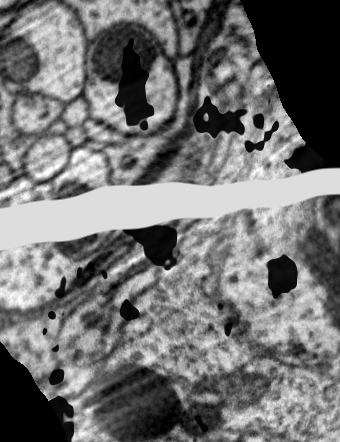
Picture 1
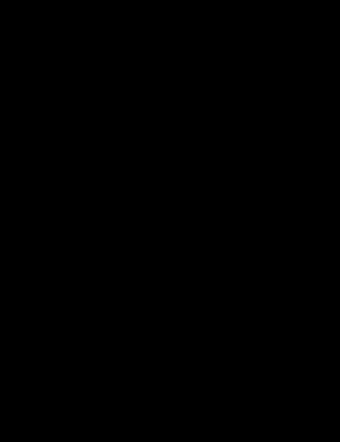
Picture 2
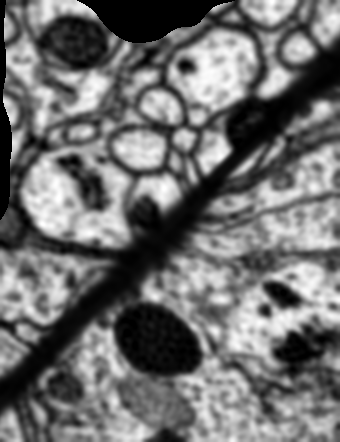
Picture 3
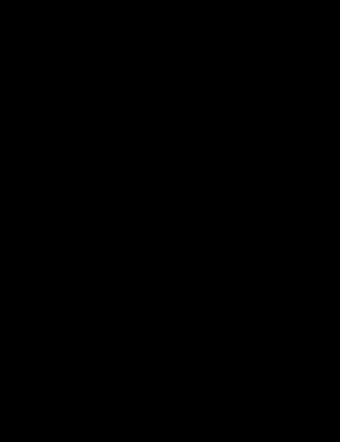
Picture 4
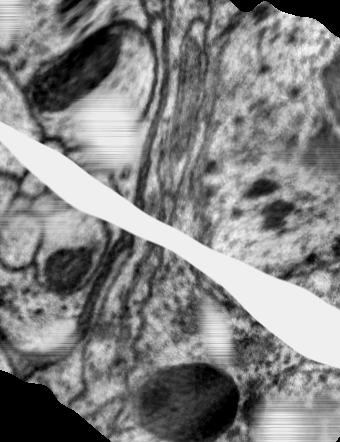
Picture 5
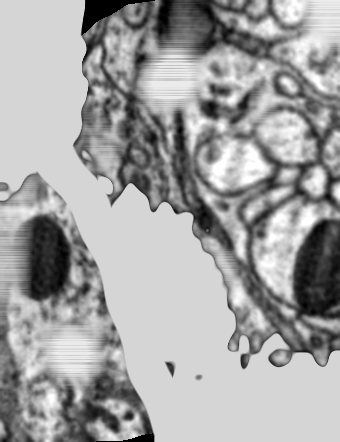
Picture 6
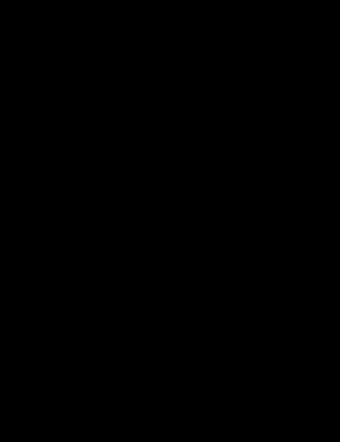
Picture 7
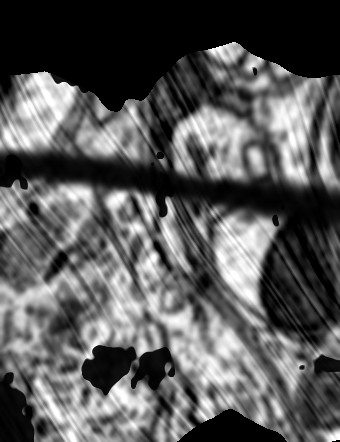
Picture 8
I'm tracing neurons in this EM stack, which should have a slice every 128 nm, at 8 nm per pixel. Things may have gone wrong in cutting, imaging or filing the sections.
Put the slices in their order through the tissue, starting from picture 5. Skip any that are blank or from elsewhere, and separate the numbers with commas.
5, 1, 3, 6, 8

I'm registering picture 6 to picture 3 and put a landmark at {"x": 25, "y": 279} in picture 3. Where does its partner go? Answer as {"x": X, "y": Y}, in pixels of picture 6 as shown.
{"x": 146, "y": 47}

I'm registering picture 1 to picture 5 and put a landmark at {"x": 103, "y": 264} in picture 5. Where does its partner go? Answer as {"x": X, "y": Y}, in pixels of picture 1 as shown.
{"x": 99, "y": 244}

